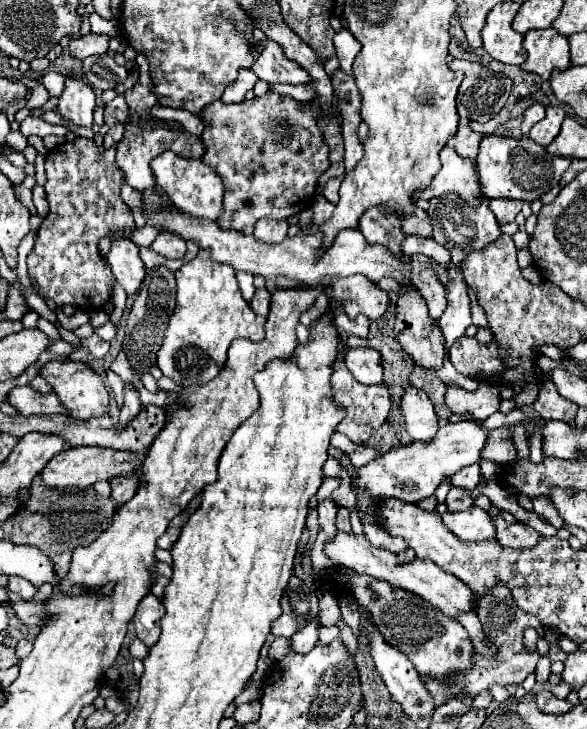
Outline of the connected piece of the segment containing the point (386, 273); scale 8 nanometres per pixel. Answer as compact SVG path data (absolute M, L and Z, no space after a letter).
M164 195L164 211L150 217L146 223L152 225L160 225L166 231L178 233L184 239L192 239L196 241L202 249L212 249L212 259L218 263L230 263L236 271L246 271L254 277L288 277L288 279L296 279L304 285L316 285L318 279L330 275L330 277L348 277L348 275L364 275L370 281L380 281L382 277L392 277L396 281L404 281L410 279L410 265L408 259L400 261L396 259L392 253L388 253L388 249L380 247L380 245L368 245L364 235L358 229L344 229L336 235L336 239L332 241L332 245L324 251L322 249L322 233L314 233L314 235L302 235L298 233L296 237L286 237L282 243L278 245L268 245L268 243L260 243L256 241L252 235L244 235L238 231L222 231L218 227L216 221L204 221L204 219L196 219L196 217L186 217L186 215L172 215L174 205L170 203L170 199Z

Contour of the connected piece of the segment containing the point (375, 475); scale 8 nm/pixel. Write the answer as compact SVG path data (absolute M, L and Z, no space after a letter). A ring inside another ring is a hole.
M458 421L440 427L434 439L414 441L408 447L398 447L386 453L384 457L364 465L356 475L356 489L368 489L372 495L380 497L396 497L406 503L416 503L420 499L430 497L436 487L444 481L444 477L454 475L462 467L478 463L482 451L486 447L490 429L486 429L480 421Z

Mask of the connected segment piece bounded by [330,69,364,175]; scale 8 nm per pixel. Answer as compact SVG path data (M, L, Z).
M336 69L334 75L330 75L332 87L338 97L338 111L342 117L342 135L346 145L346 157L344 157L344 175L356 163L362 159L364 147L358 139L358 125L360 125L360 93L356 89L354 77L350 73L344 73L342 69Z

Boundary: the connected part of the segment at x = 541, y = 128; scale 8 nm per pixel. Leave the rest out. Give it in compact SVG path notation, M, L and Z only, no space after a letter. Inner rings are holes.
M562 105L546 107L546 117L530 129L530 139L534 139L538 145L546 147L560 133L560 125L562 125L564 117L566 117L566 111Z

